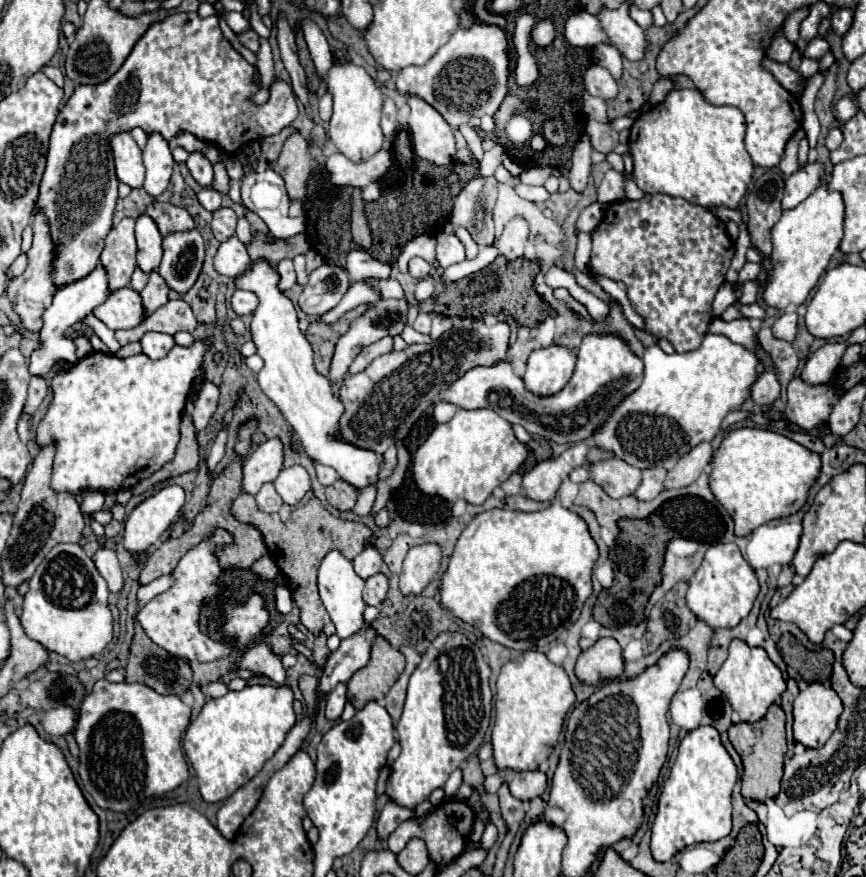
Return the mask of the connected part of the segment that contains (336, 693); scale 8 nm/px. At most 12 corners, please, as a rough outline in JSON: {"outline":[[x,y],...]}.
{"outline":[[346,685],[326,697],[326,719],[338,721],[346,705]]}

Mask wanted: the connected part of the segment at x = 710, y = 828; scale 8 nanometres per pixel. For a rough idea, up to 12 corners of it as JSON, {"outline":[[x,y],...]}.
{"outline":[[710,725],[678,745],[654,859],[732,829],[736,765]]}

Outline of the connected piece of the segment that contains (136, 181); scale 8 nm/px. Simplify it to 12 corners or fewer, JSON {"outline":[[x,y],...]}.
{"outline":[[130,133],[110,137],[116,175],[142,187],[142,151]]}

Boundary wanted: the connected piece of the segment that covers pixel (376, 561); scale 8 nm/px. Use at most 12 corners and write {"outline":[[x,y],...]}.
{"outline":[[366,547],[354,559],[358,577],[368,579],[380,573],[382,555]]}

